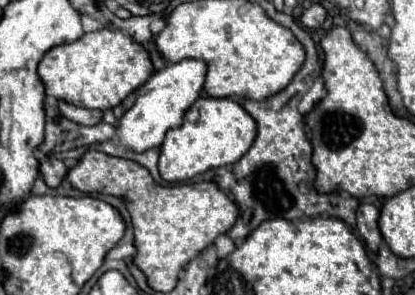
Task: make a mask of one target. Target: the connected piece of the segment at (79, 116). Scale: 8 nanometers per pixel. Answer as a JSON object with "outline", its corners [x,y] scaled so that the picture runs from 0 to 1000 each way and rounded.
{"outline":[[[140,342],[140,369],[154,397],[164,397],[169,410],[183,410],[193,424],[231,424],[246,403],[246,376],[183,363],[183,356],[169,356],[159,342]]]}

